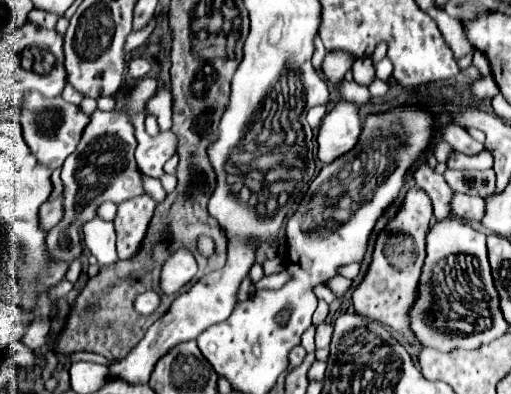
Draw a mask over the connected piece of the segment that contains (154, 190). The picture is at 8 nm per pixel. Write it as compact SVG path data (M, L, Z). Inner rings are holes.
M142 175L142 177L144 177L144 191L146 191L156 203L160 203L160 201L166 197L166 191L164 191L160 179L152 179L152 177L146 177L146 175Z

